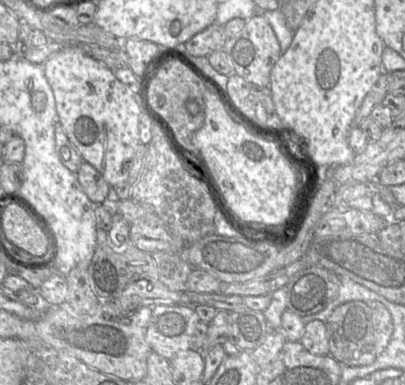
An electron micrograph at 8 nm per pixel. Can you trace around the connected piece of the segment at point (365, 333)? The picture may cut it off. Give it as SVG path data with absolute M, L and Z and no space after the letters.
M351 301L338 306L325 322L325 326L328 335L329 355L342 366L368 366L376 360L372 314L367 303Z

